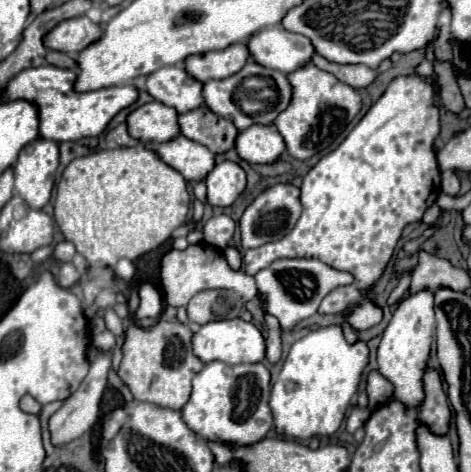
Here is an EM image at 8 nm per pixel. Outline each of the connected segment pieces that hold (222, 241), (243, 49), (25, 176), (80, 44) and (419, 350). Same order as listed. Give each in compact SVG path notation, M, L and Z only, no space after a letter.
M214 215L204 223L204 241L212 247L226 249L234 235L234 221L228 215Z
M234 43L224 51L208 51L204 55L190 55L184 59L184 69L198 81L226 79L240 71L248 59L246 43Z
M36 139L28 143L14 165L14 189L32 207L42 209L52 195L58 169L56 141Z
M82 15L82 17L72 17L58 23L52 31L44 35L42 43L48 49L74 55L84 47L88 47L88 43L96 41L98 37L100 37L100 25L92 23Z
M420 291L416 295L404 297L386 331L382 333L382 341L378 347L378 371L394 385L394 399L400 401L404 407L416 407L424 401L424 373L426 363L430 357L430 343L432 333L436 329L434 321L434 293Z

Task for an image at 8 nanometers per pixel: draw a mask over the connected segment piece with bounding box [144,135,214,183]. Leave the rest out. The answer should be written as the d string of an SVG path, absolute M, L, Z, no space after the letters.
M178 135L172 141L164 143L144 141L144 147L154 151L164 163L172 165L188 183L204 179L214 167L214 153L184 135Z

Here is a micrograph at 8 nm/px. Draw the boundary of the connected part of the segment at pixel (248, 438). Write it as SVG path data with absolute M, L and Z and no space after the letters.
M222 361L206 363L192 379L192 395L182 407L184 423L206 441L224 441L230 445L252 445L272 429L272 411L268 407L270 371L262 363L226 365Z

